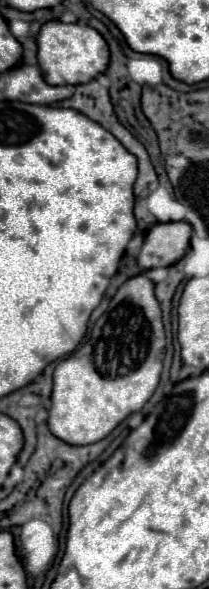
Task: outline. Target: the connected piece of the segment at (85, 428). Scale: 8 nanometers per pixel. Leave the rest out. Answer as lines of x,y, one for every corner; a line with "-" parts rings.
144,274
128,278
112,296
108,310
92,326
90,336
80,344
80,348
72,356
64,358
54,368
52,406
48,410
50,432
66,444
74,446
94,444
106,438
128,414
138,412
154,394
160,382
164,346
166,338
162,326
162,312
154,296
154,282
148,280

